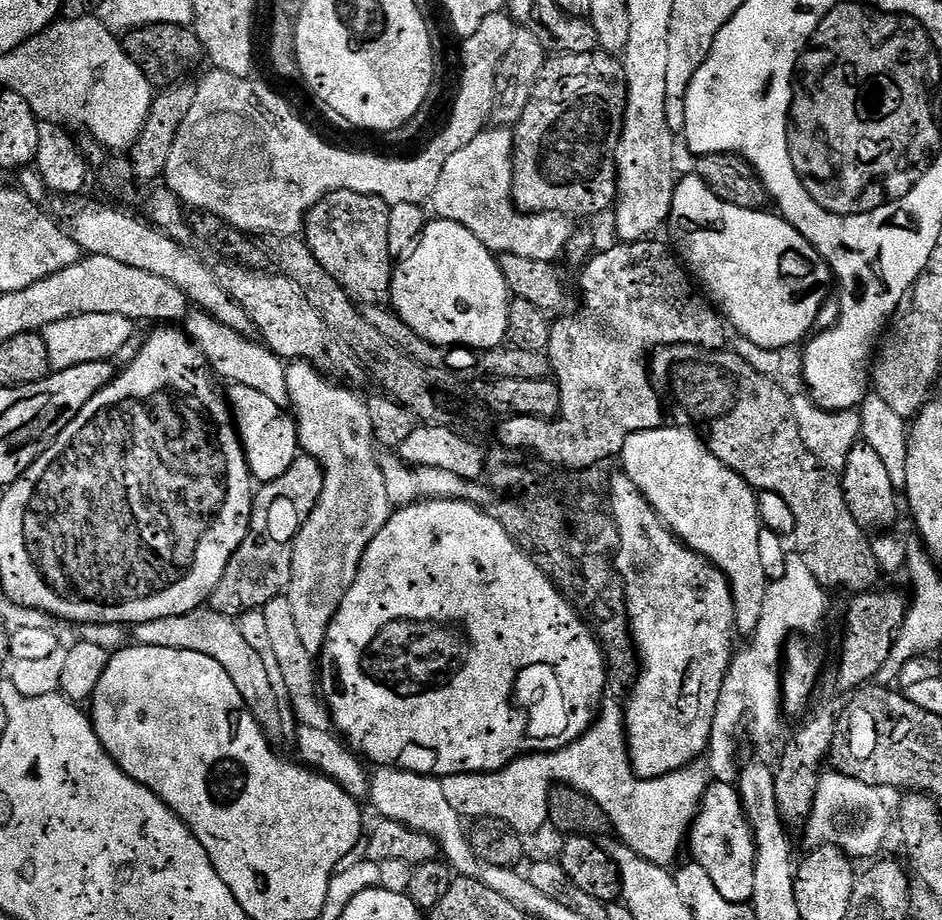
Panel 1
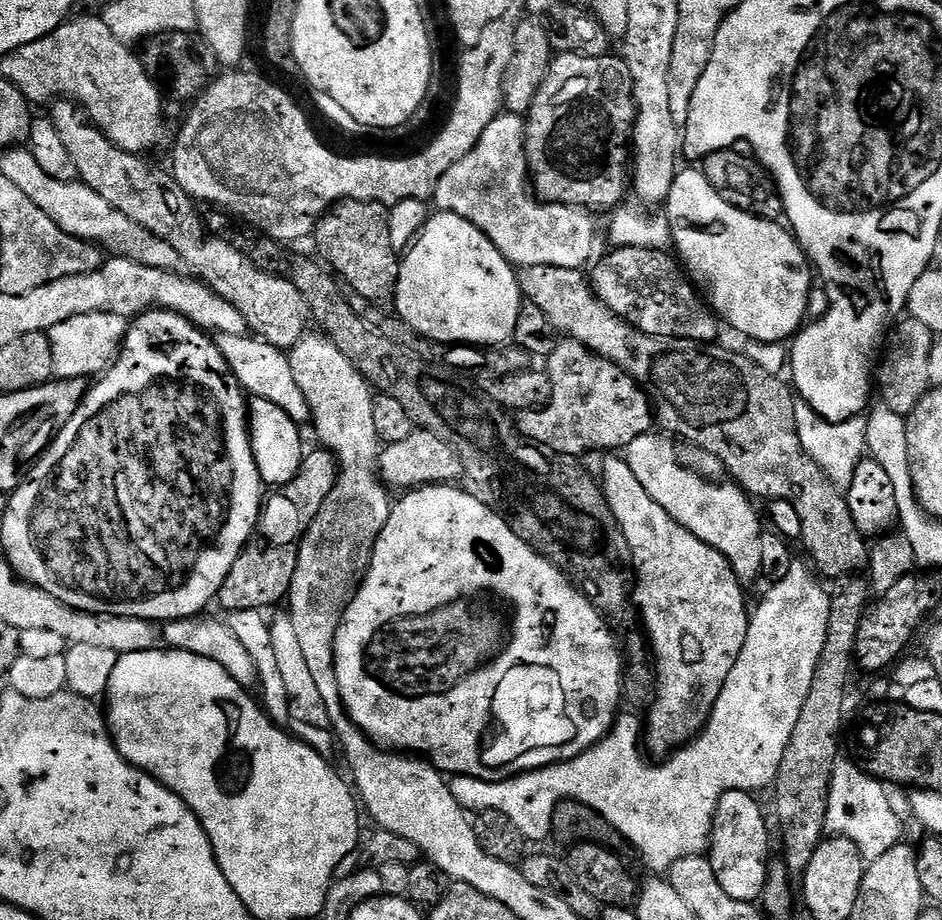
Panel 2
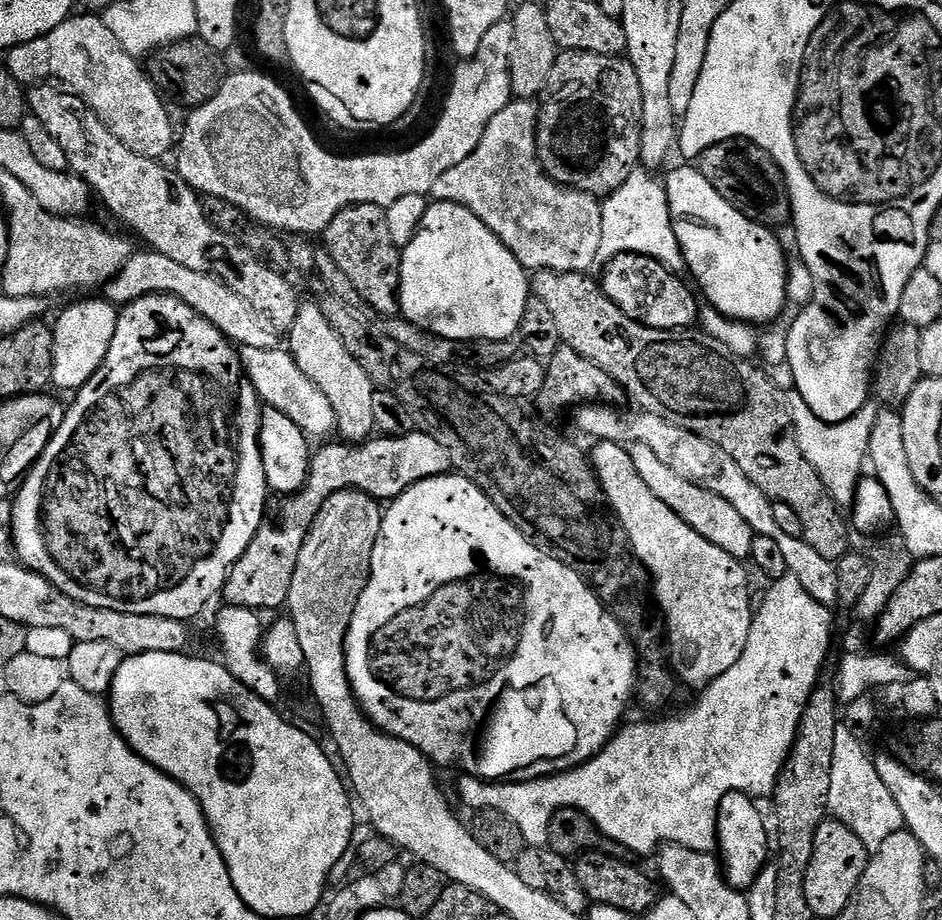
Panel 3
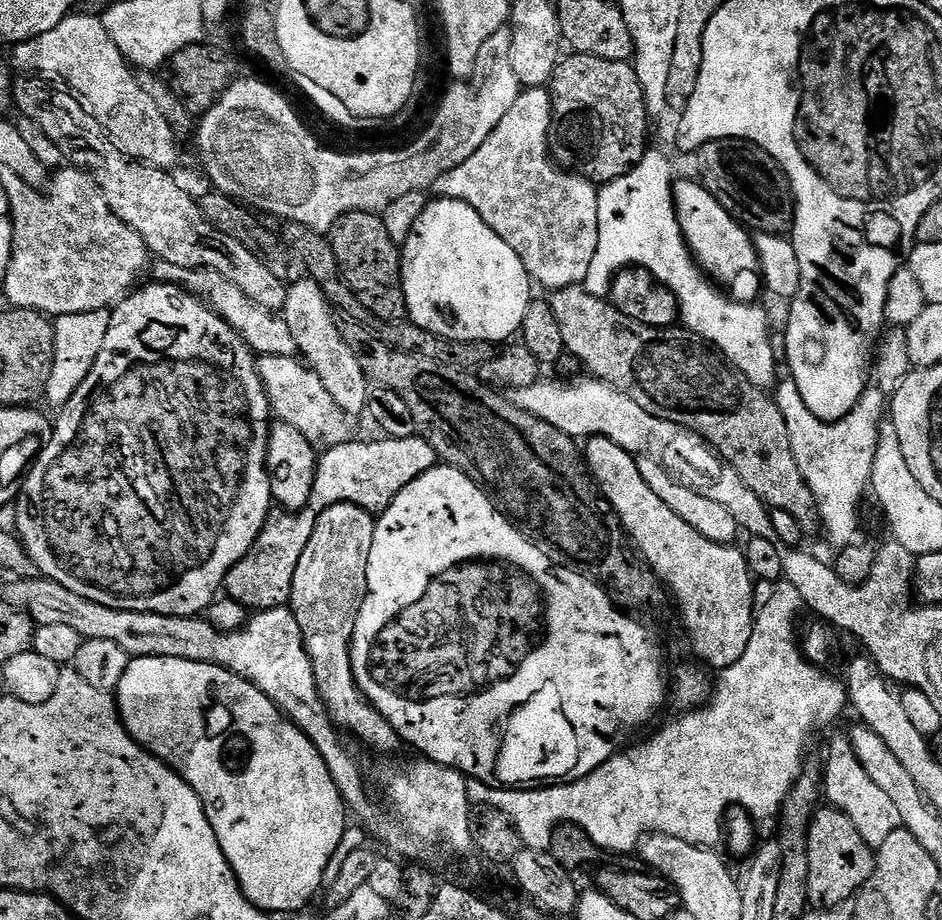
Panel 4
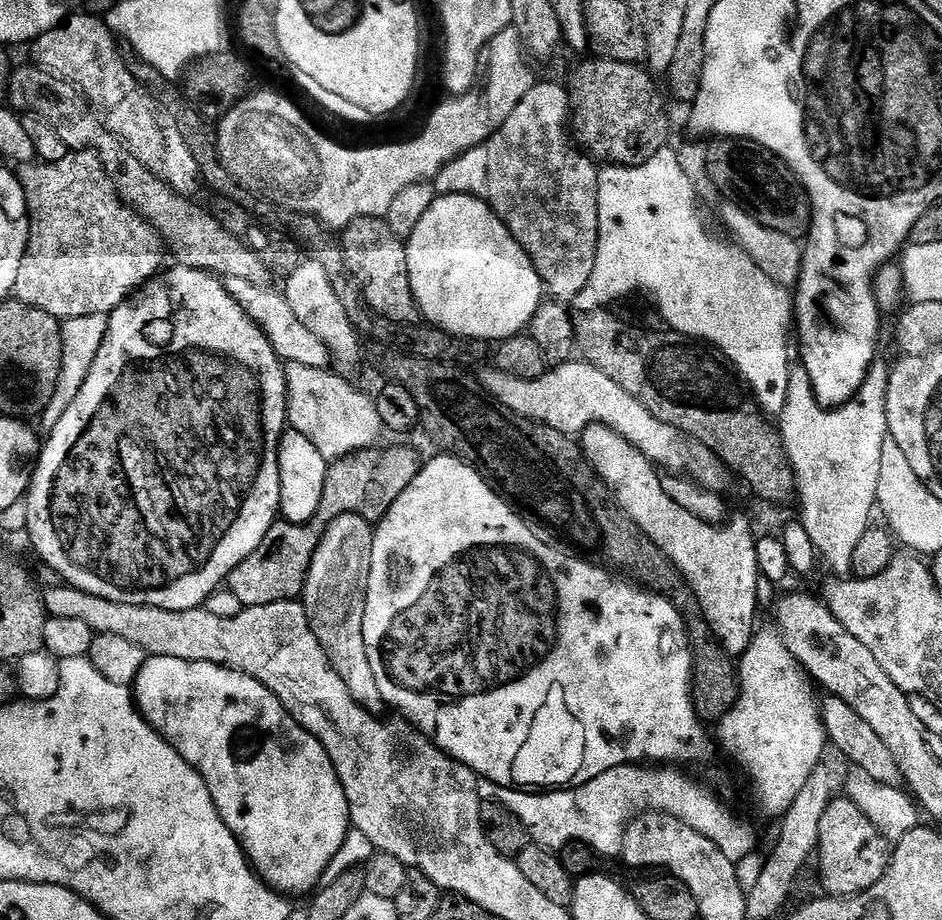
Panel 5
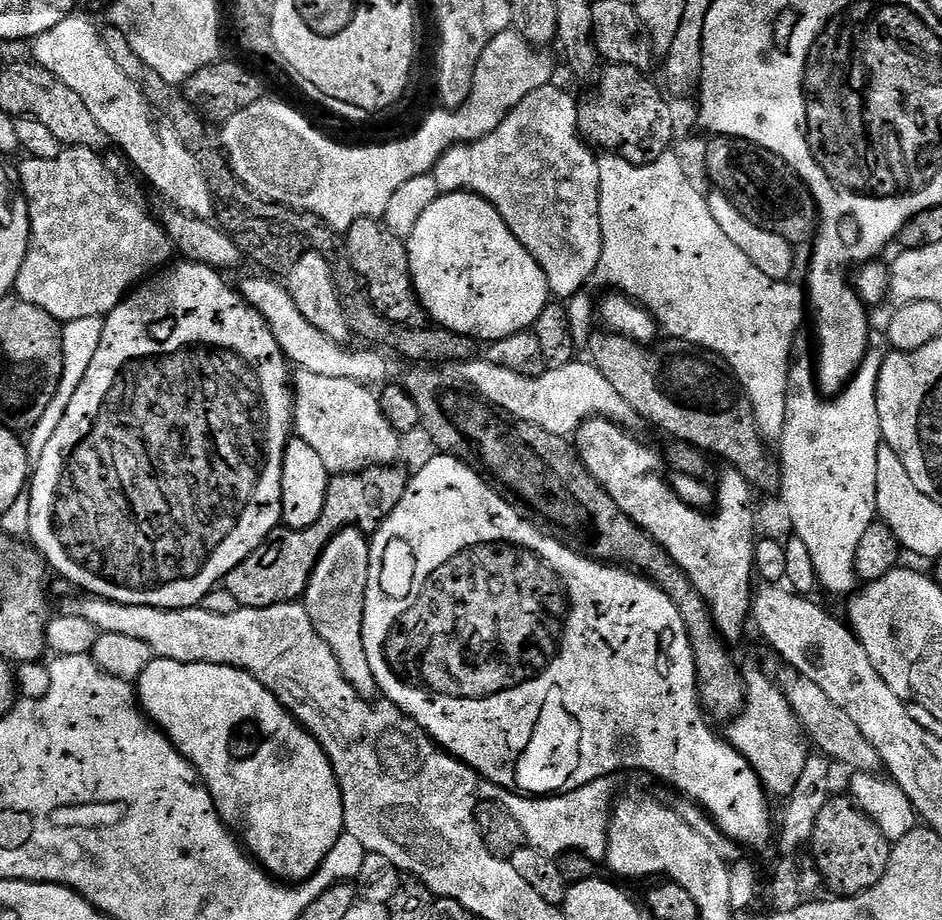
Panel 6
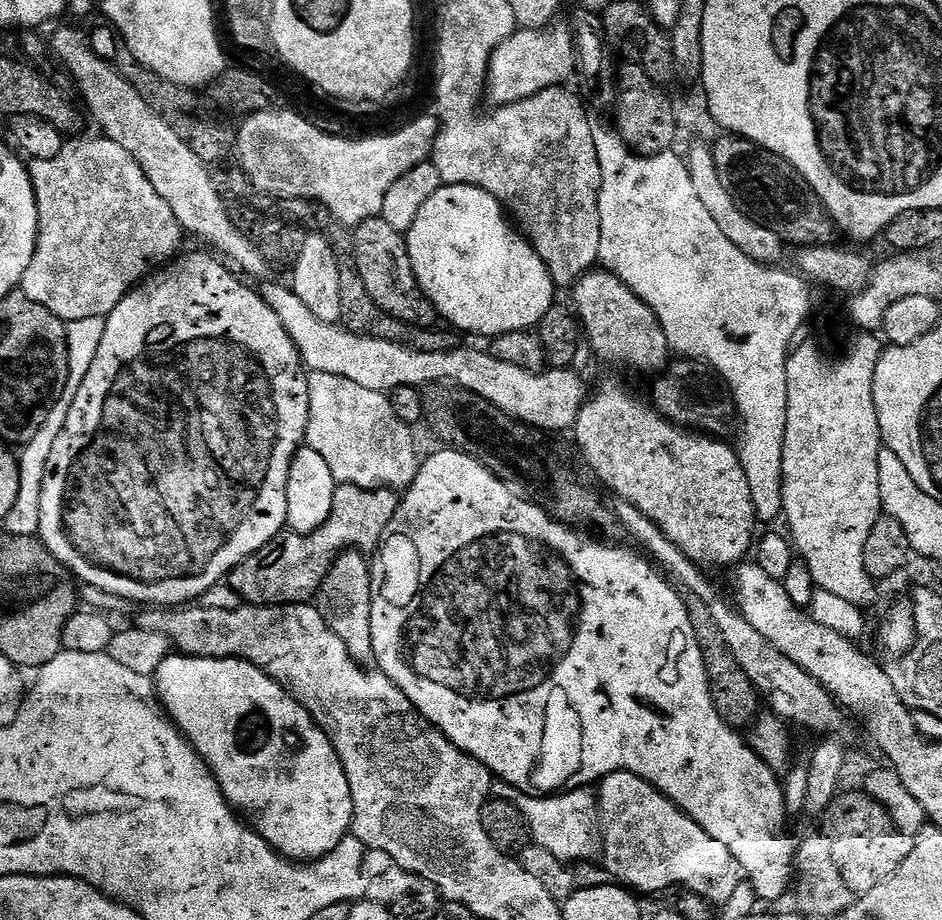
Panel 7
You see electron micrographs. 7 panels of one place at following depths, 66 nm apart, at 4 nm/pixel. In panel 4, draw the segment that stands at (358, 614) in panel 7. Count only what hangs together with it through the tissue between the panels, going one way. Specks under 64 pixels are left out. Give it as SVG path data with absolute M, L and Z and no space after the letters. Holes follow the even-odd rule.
M353 504L330 506L318 518L306 550L294 572L290 607L302 630L304 645L314 666L314 678L326 710L336 727L353 732L364 744L380 752L402 748L399 734L356 685L352 669L352 639L362 602L368 593L370 546L374 546L377 517Z

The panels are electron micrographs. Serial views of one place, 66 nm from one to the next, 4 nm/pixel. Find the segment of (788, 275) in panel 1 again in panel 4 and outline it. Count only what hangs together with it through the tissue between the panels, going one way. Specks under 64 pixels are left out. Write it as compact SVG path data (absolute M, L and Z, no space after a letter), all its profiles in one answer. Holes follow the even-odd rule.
M682 180L673 183L673 200L675 202L676 216L679 219L680 229L683 230L684 238L688 243L689 251L692 252L696 262L704 269L705 273L719 283L730 284L736 292L735 297L746 302L757 299L758 290L761 291L762 284L755 272L759 269L759 258L755 250L751 233L744 228L739 220L717 202L699 181Z

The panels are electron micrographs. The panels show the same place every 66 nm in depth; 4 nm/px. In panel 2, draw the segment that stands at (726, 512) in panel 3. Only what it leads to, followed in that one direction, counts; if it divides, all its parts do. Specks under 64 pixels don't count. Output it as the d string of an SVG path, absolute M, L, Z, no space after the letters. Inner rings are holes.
M649 434L639 436L630 442L626 449L626 459L630 470L634 470L638 482L646 489L646 494L678 522L694 538L706 542L706 546L714 546L718 554L722 554L732 564L737 578L742 582L760 580L762 576L762 554L758 551L758 542L762 525L756 513L753 501L747 492L735 483L709 482L698 472L693 472L687 464L678 459L678 452L672 449L673 441L663 435Z

